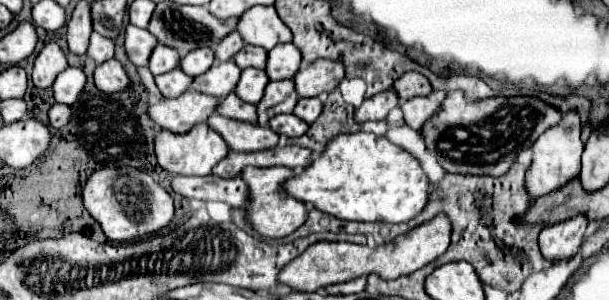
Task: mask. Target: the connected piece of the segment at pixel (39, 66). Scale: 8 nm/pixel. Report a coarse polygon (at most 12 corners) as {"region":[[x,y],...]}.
{"region":[[48,41],[34,59],[32,81],[52,87],[68,67],[62,49]]}

